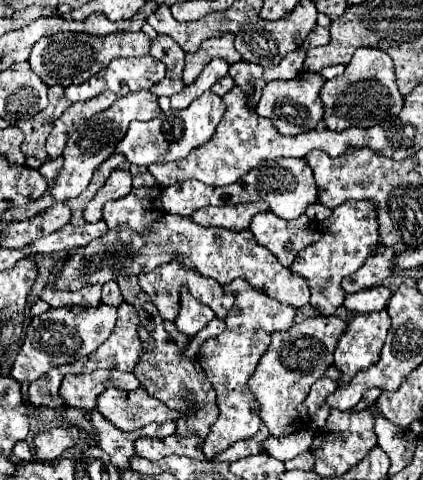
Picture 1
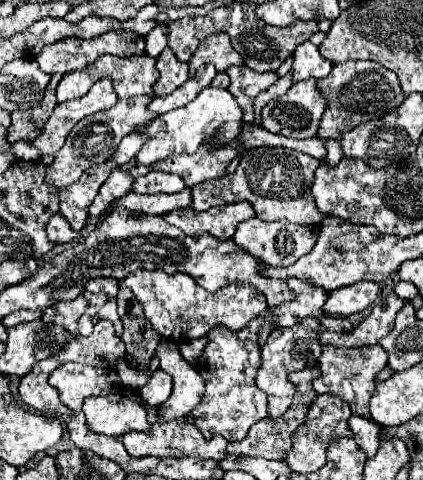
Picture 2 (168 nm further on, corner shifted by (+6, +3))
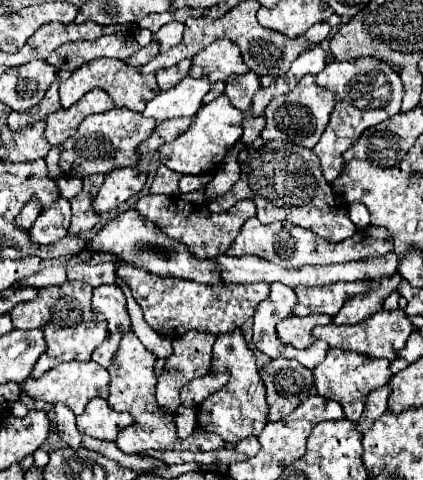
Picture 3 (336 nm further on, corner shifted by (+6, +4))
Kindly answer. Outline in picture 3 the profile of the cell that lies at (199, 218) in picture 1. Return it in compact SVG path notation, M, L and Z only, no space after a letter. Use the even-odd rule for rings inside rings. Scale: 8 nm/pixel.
M148 193L136 201L134 209L138 209L140 215L146 221L154 223L164 235L184 243L188 247L188 251L194 253L196 257L222 255L230 247L230 243L236 239L236 235L240 233L246 219L256 217L256 207L254 207L254 201L250 201L250 199L238 201L226 213L212 213L212 211L208 211L208 205L204 205L204 203L188 203L188 201L178 201L178 197Z

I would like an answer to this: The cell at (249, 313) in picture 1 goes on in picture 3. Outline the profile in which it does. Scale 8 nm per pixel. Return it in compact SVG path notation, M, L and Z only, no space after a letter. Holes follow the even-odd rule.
M240 329L232 333L222 333L216 337L212 373L214 371L230 371L230 381L220 391L206 397L198 407L198 419L202 423L202 429L219 435L224 442L228 443L238 443L248 435L260 435L268 423L266 419L268 405L264 397L266 391L258 375L254 353L248 349Z

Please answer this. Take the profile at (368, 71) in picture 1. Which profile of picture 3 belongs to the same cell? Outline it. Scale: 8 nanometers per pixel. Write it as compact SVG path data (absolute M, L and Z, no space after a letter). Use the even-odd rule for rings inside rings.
M362 57L358 61L346 61L346 63L332 61L316 75L316 83L320 87L334 91L336 97L336 107L332 111L330 123L314 147L314 153L320 157L320 165L326 181L334 183L334 179L338 179L338 175L342 173L344 151L352 147L354 141L360 139L362 131L376 127L378 123L386 121L388 117L400 111L404 85L400 75L396 75L386 63L370 57Z

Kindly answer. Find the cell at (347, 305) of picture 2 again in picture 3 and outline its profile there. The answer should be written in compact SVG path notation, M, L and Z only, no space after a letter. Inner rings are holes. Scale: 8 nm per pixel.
M354 281L354 283L334 283L330 287L294 287L298 295L298 303L294 307L296 317L304 317L310 313L324 313L336 315L342 305L354 297L356 293L368 291L372 285L368 281Z

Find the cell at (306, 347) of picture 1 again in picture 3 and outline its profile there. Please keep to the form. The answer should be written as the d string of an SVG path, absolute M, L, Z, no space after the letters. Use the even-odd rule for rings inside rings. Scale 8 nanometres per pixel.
M314 313L314 315L306 315L306 317L290 317L290 319L282 319L278 323L276 333L282 343L288 343L298 349L306 349L314 343L312 329L316 325L328 325L328 323L330 323L330 317L324 313Z

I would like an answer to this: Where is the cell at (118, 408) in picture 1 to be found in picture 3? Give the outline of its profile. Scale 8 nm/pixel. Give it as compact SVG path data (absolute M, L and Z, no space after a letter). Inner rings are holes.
M92 399L86 405L86 411L76 419L78 431L96 439L116 441L116 435L126 425L132 425L130 413L116 413L108 407L106 399Z

